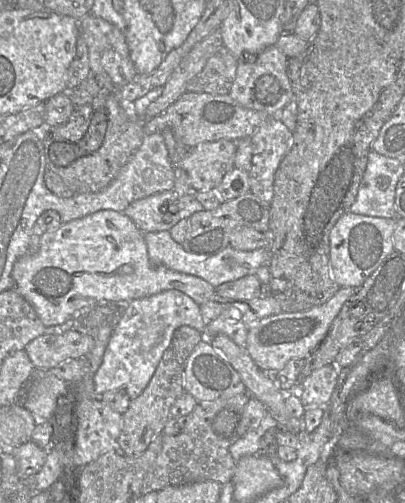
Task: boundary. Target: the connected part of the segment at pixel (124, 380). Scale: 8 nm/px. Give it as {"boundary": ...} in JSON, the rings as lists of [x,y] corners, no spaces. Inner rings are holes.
{"boundary":[[[176,289],[125,303],[106,347],[102,364],[94,375],[97,396],[106,391],[122,391],[131,400],[138,397],[149,384],[163,353],[171,347],[174,331],[188,325],[201,332],[204,339],[207,324],[200,312],[200,305]]]}

